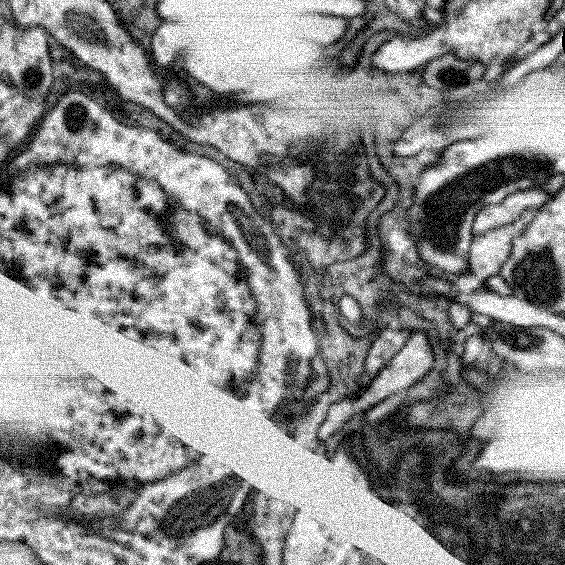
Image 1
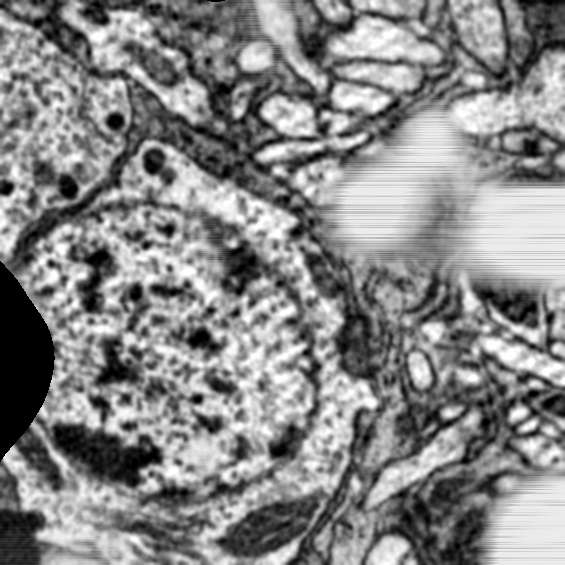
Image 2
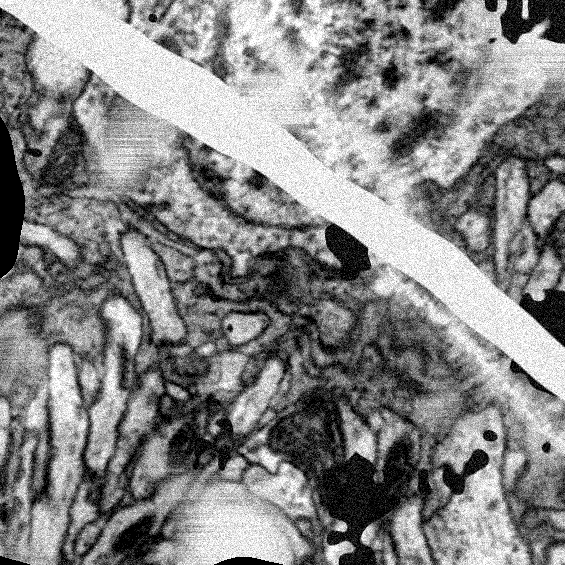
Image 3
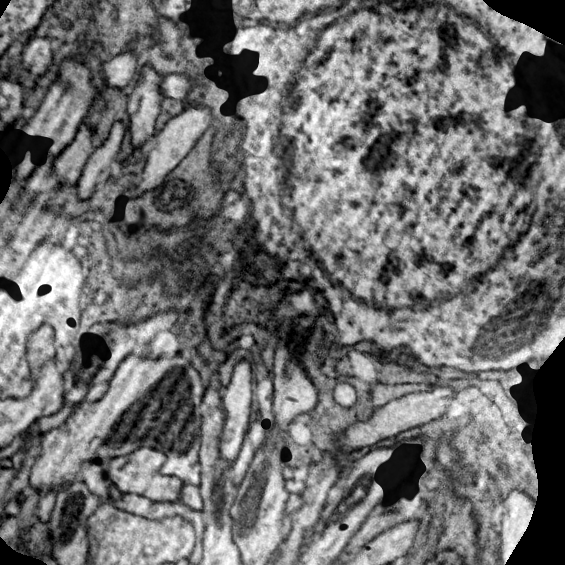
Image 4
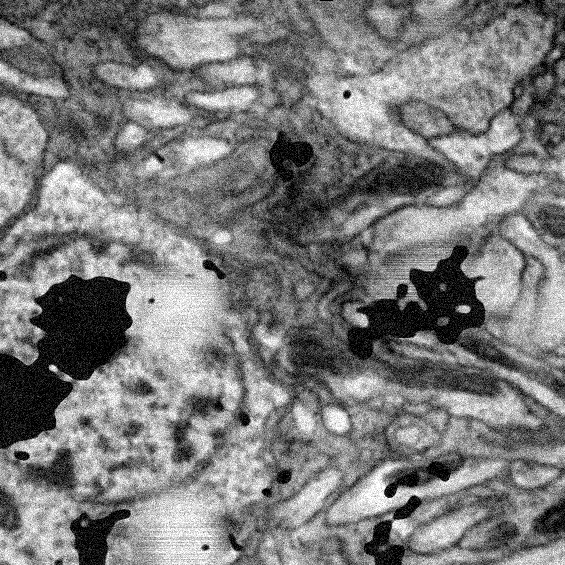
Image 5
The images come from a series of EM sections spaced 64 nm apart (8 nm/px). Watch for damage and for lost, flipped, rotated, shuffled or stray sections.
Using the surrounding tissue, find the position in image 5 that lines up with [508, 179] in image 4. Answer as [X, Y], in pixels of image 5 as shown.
[73, 471]

